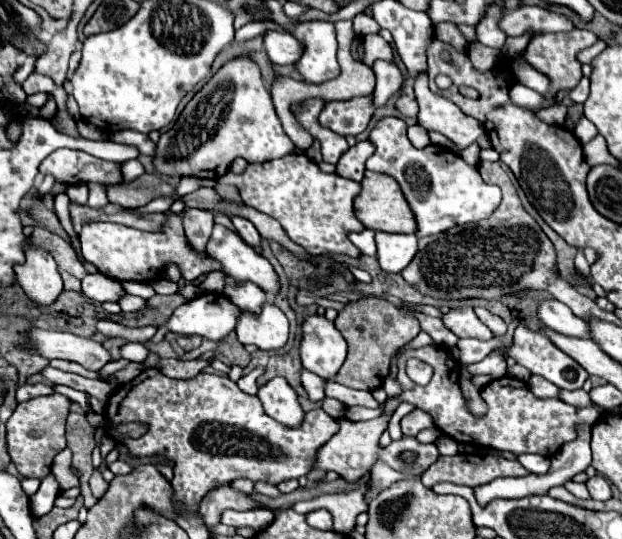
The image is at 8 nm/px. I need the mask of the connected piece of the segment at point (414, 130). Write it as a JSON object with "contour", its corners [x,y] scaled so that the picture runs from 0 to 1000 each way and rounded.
{"contour":[[[662,232],[656,236],[656,258],[672,273],[672,276],[682,276],[685,269],[691,269],[691,254],[688,254],[688,243],[675,232]]]}

